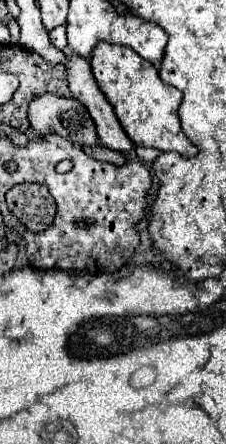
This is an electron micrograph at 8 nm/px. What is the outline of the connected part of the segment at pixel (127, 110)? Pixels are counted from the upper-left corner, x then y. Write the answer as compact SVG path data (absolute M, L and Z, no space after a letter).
M100 41L92 51L90 63L98 87L114 107L120 125L124 127L126 135L136 147L142 145L142 147L156 147L160 151L176 151L184 157L194 157L198 153L180 127L178 105L182 93L172 85L166 85L158 77L158 71L150 61L142 59L130 47Z

